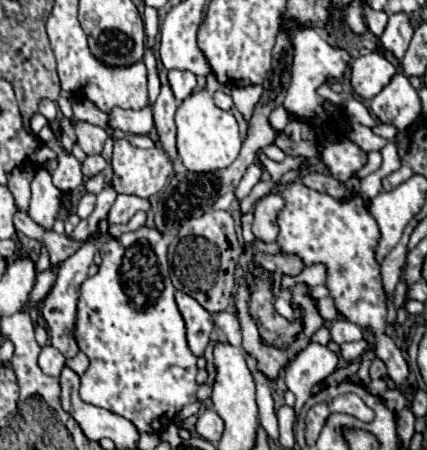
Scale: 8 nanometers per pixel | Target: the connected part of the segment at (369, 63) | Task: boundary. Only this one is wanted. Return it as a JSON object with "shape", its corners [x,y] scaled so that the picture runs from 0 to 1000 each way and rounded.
{"shape":[[[862,118],[820,136],[820,189],[834,216],[862,224],[885,211],[927,162],[927,149],[890,118]]]}

